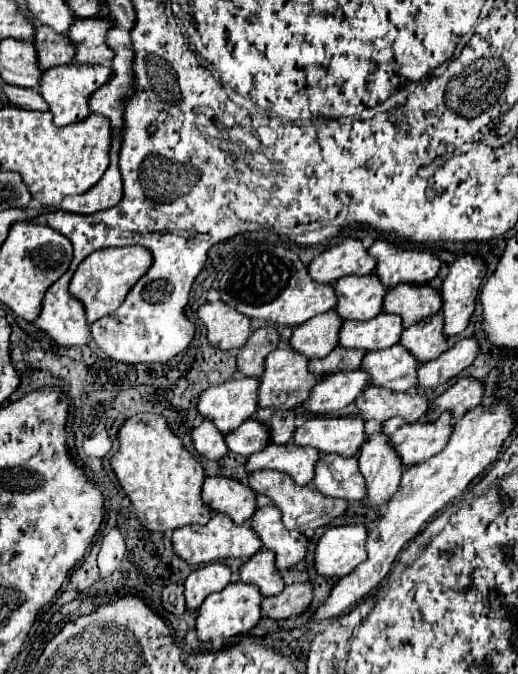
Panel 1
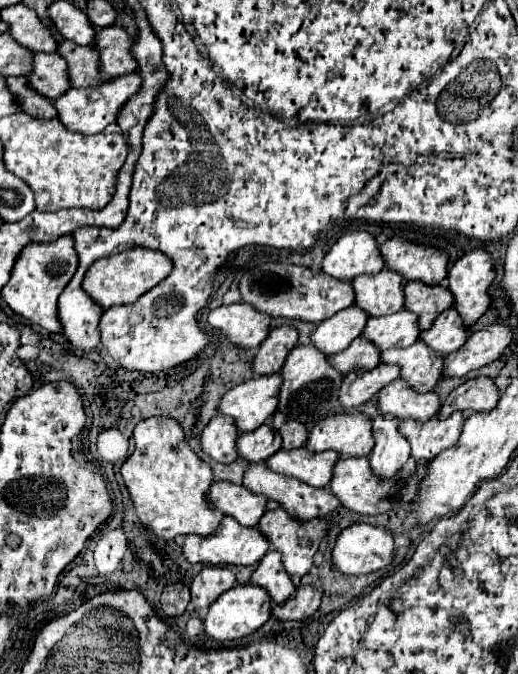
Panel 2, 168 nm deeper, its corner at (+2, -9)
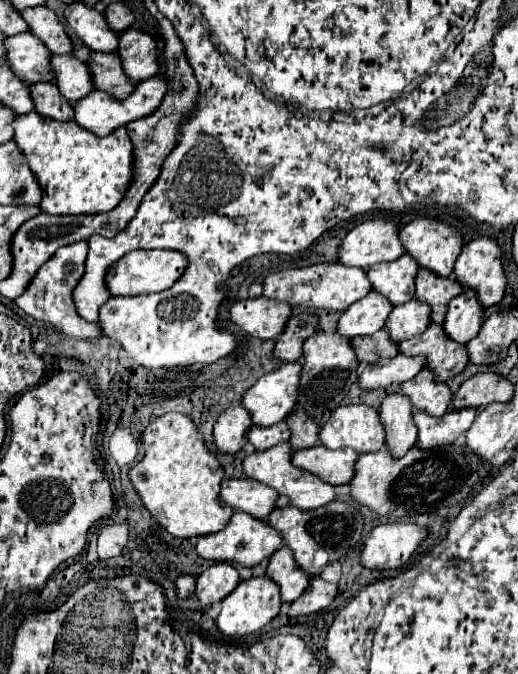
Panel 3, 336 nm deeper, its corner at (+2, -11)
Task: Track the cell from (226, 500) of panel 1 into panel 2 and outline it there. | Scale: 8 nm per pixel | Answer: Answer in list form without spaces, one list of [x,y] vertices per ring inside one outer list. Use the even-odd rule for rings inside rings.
[[[230,481],[212,483],[208,499],[218,511],[234,517],[240,525],[246,527],[256,527],[266,511],[264,495],[252,493],[244,485],[234,485]]]

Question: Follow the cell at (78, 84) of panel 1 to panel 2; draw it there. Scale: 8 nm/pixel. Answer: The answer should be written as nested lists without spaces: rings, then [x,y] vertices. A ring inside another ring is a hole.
[[[130,73],[130,75],[124,75],[124,77],[108,79],[102,85],[96,85],[96,87],[68,89],[64,95],[54,99],[54,107],[58,111],[58,119],[62,121],[62,125],[68,131],[82,133],[82,135],[96,135],[106,125],[116,121],[116,113],[118,113],[120,105],[124,105],[124,101],[128,101],[128,97],[132,93],[136,93],[138,87],[140,87],[140,77],[136,77],[136,73]]]

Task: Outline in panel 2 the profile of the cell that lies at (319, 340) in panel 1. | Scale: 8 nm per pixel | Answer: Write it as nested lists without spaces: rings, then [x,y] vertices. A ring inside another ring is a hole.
[[[350,305],[348,309],[342,309],[334,317],[322,321],[310,335],[310,343],[326,357],[340,353],[360,335],[364,321],[368,321],[368,315],[362,309],[356,309],[356,305]]]

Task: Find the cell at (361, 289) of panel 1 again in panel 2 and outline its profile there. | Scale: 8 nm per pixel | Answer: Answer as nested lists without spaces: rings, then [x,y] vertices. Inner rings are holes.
[[[382,269],[376,275],[356,277],[354,287],[354,305],[366,311],[370,317],[392,315],[404,307],[402,277],[390,269]]]

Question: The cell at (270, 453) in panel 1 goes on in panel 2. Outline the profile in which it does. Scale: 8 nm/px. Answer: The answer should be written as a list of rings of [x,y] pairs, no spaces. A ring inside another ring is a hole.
[[[304,447],[284,451],[280,449],[266,459],[268,469],[308,483],[310,487],[326,487],[332,477],[332,465],[338,461],[336,453],[308,453]]]

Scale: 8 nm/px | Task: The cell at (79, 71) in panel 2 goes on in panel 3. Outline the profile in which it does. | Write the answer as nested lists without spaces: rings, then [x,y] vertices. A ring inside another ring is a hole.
[[[92,53],[88,67],[94,75],[94,85],[116,99],[126,99],[136,87],[136,83],[126,77],[118,53]]]

